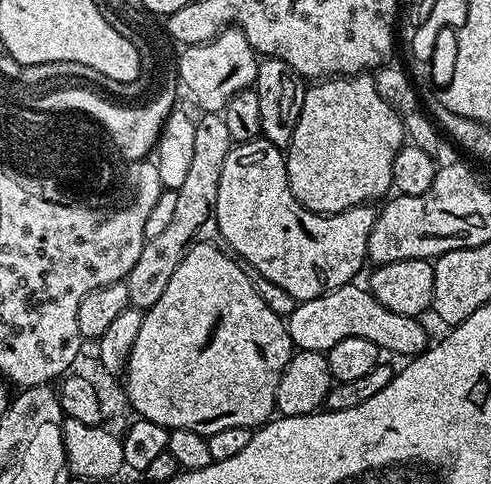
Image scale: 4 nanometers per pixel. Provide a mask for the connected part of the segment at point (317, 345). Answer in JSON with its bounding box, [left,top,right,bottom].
[287,283,427,358]

